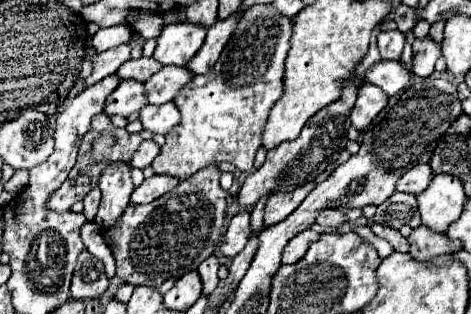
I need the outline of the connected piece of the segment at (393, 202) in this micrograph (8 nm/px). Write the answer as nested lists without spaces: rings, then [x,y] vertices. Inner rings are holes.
[[[395,192],[389,198],[389,202],[383,202],[381,206],[377,206],[373,220],[395,230],[399,230],[403,224],[409,224],[411,228],[421,226],[421,216],[417,210],[415,196],[403,194],[403,192]]]

